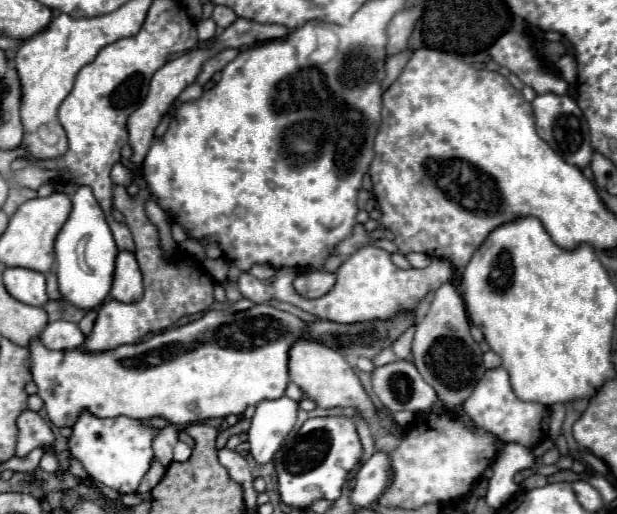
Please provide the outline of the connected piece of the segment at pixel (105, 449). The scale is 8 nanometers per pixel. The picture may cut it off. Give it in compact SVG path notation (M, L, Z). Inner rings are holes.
M83 409L75 425L71 427L69 451L75 459L81 461L83 469L89 473L89 477L95 483L101 483L117 491L119 495L137 493L143 475L151 469L153 463L153 433L139 419L129 419L129 417L103 419Z

